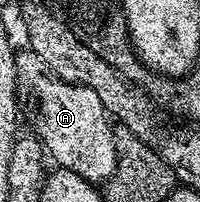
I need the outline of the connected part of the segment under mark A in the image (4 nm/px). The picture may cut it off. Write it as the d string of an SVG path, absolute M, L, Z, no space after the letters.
M24 49L24 52L21 50L17 54L16 78L19 86L23 90L25 87L36 98L36 111L40 114L38 135L42 140L43 150L56 162L57 168L78 171L93 185L103 184L116 173L116 135L114 130L112 131L110 116L105 111L98 93L94 93L94 89L83 87L81 83L66 83L56 78L42 61L42 57L35 55L31 49Z

